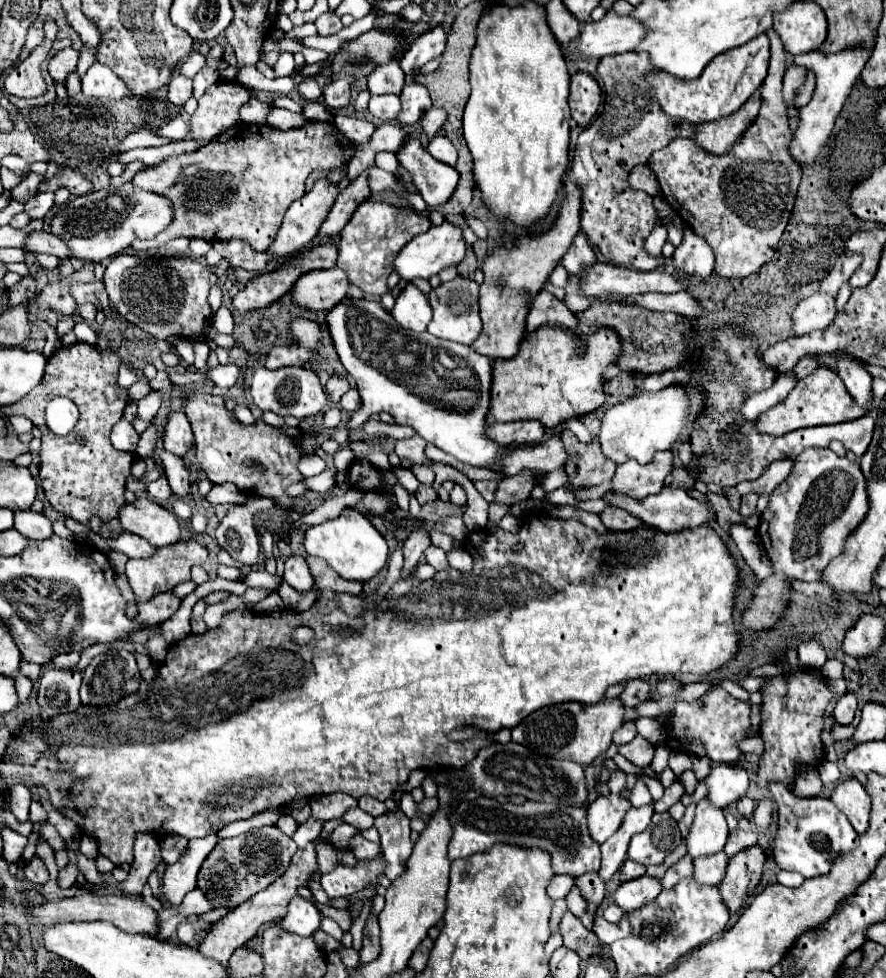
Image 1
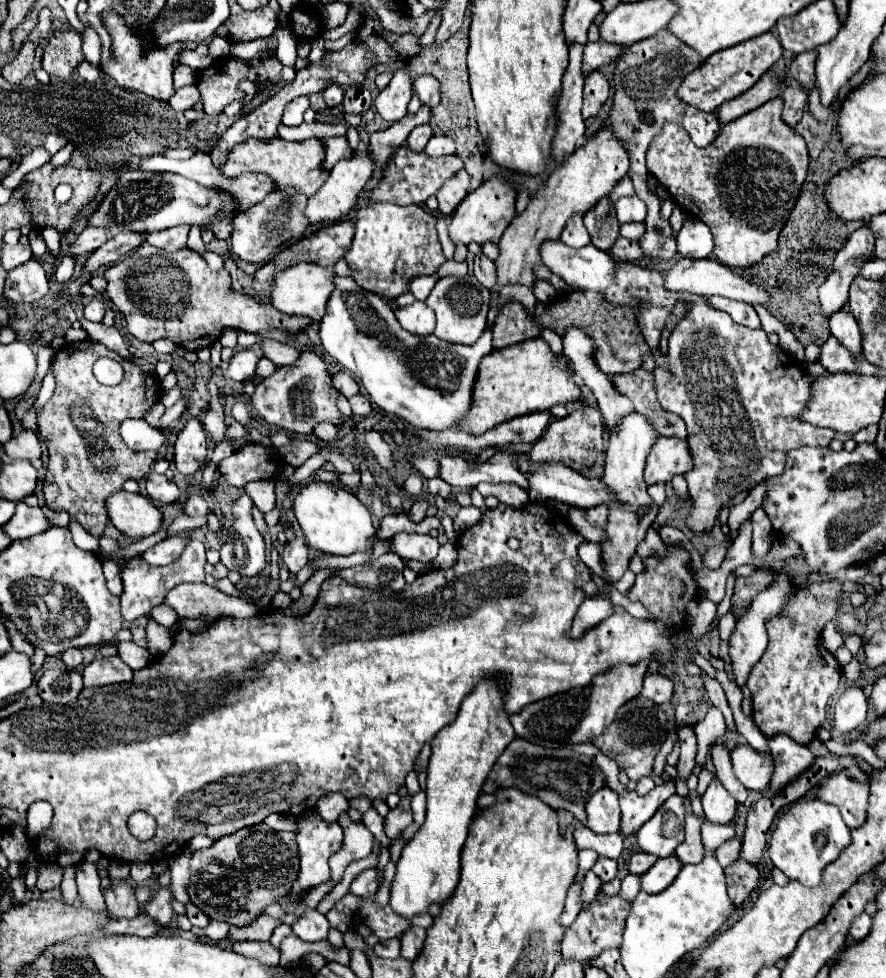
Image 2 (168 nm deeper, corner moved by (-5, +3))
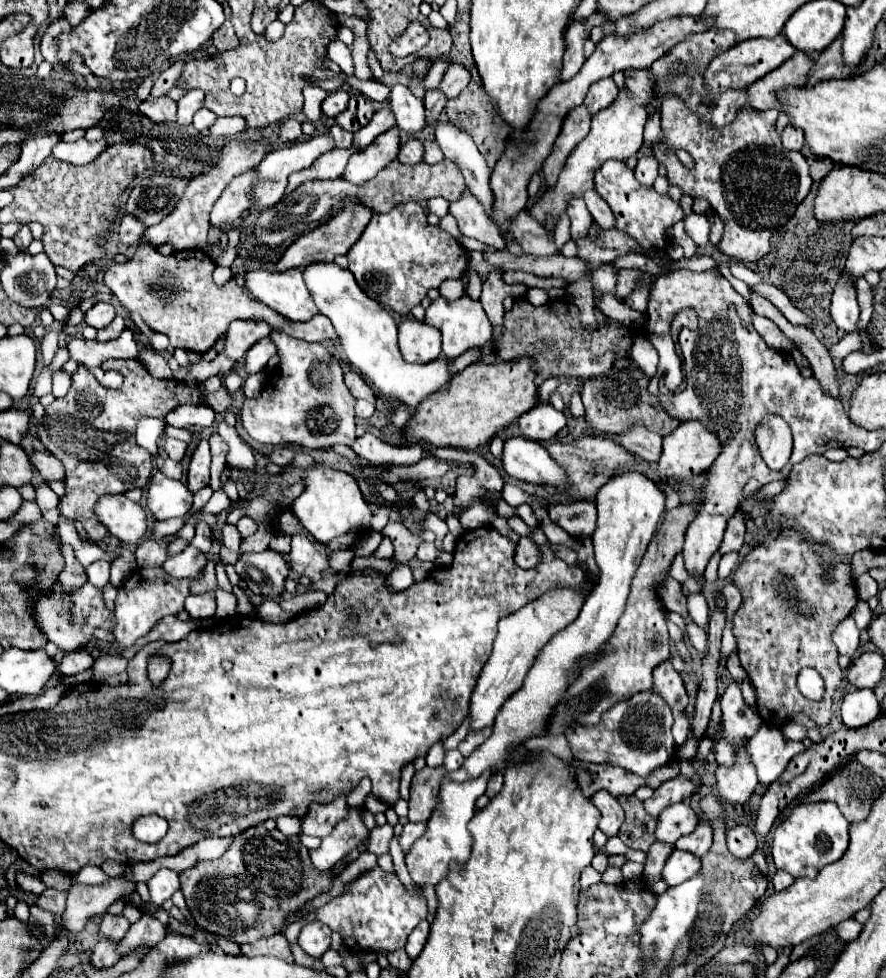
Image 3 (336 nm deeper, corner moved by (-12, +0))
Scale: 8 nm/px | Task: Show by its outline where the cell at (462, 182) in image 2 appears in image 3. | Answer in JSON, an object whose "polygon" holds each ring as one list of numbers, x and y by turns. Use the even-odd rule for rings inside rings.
{"polygon":[[465,191,459,201,451,203,449,213,457,219,459,231,463,235,473,237,473,239,497,249,497,251,505,249,505,239,501,237,495,223,485,215,479,201,469,191]]}

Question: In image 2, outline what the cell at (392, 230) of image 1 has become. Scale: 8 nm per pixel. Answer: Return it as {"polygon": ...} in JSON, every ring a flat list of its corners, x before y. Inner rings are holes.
{"polygon":[[378,202,360,208,356,214,356,234,344,256,356,284,386,300,394,300,396,296,408,292,408,282,412,278,434,274,446,260,434,226,436,218,418,204,398,206]]}

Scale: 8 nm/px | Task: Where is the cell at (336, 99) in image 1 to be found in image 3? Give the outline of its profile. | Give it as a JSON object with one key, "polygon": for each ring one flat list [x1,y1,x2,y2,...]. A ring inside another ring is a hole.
{"polygon":[[339,89,339,91,333,91,327,95,327,99,321,103,321,111,327,115,327,117,337,117,339,113,343,113,347,109,347,101,349,101,349,93]]}

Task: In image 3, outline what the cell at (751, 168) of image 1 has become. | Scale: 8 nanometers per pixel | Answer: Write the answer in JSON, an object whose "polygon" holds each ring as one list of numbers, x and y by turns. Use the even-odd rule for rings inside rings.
{"polygon":[[667,97,661,103,661,127,671,149,683,149,693,157,693,167,685,167,677,155,655,147,655,157,665,165,667,179,681,187,685,195,701,197,711,203,711,209,723,219,725,233,719,251,735,261,755,263,769,253,771,235,785,225,797,205,811,189,807,159,801,153,785,151,775,131,779,111,755,111,745,105,733,123,715,129,699,121,677,97]]}

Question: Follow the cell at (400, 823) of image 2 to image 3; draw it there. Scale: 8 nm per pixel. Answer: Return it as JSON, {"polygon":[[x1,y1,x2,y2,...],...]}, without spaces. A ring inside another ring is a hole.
{"polygon":[[425,767,415,773,411,783,411,799,409,799,409,821,423,821,423,813,431,813,435,803,437,783,441,783,441,767]]}

